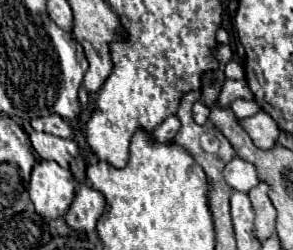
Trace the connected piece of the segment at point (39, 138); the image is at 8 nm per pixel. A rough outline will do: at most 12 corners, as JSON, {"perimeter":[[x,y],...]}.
{"perimeter":[[31,133],[32,148],[41,159],[61,167],[77,157],[75,141],[49,133]]}

